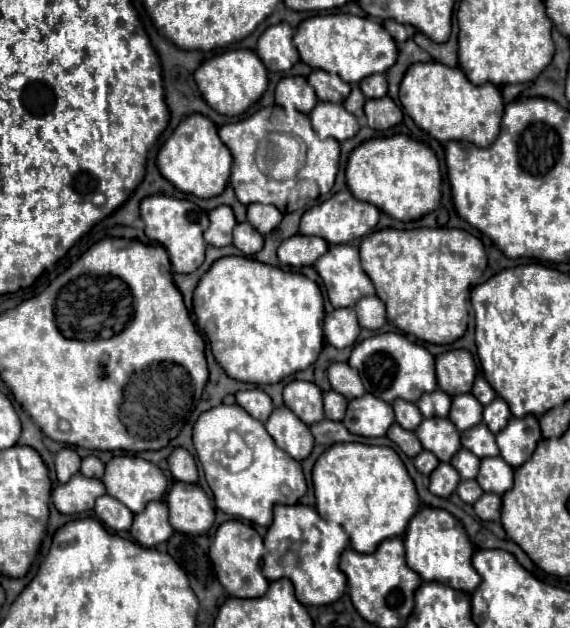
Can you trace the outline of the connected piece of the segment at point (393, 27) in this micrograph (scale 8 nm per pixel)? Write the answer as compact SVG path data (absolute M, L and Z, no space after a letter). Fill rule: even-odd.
M383 21L381 23L385 31L389 31L389 35L395 39L395 43L405 43L407 39L411 39L415 35L415 29L411 25L401 25L397 21Z

